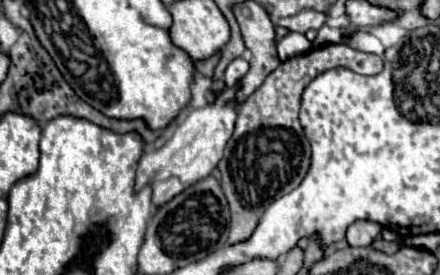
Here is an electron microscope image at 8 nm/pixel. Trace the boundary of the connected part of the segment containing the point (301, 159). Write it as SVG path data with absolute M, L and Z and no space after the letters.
M328 44L312 48L310 52L282 62L270 72L264 84L238 108L234 134L218 164L222 174L222 190L230 209L228 244L246 240L264 212L264 198L276 198L280 190L296 188L310 166L310 146L298 126L298 100L304 86L320 72L330 68L350 68L354 72L378 74L382 58L352 50L342 44Z

